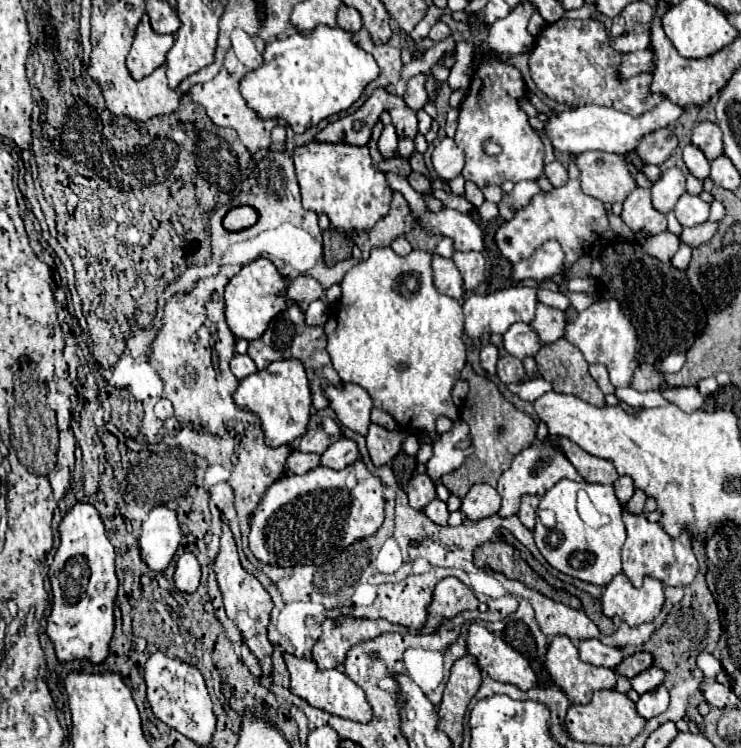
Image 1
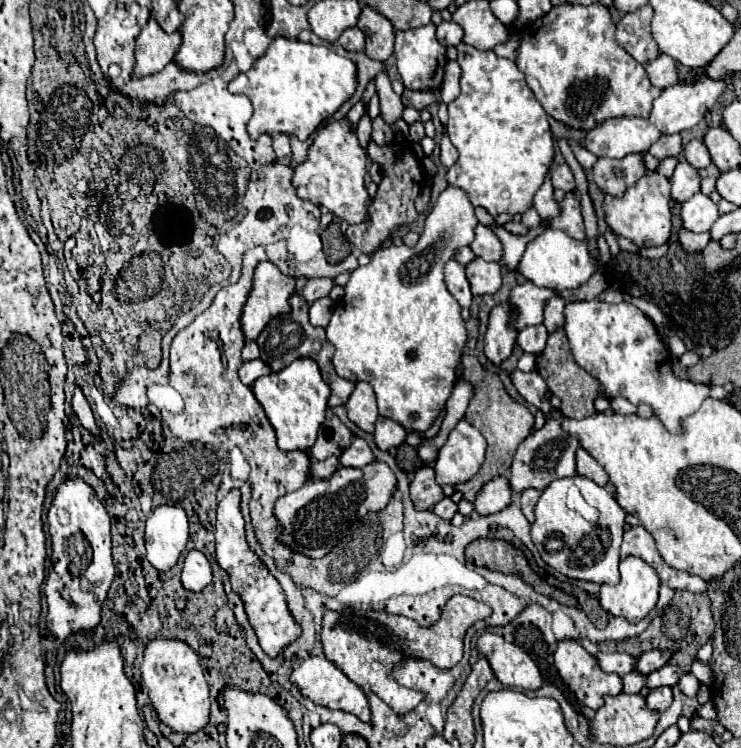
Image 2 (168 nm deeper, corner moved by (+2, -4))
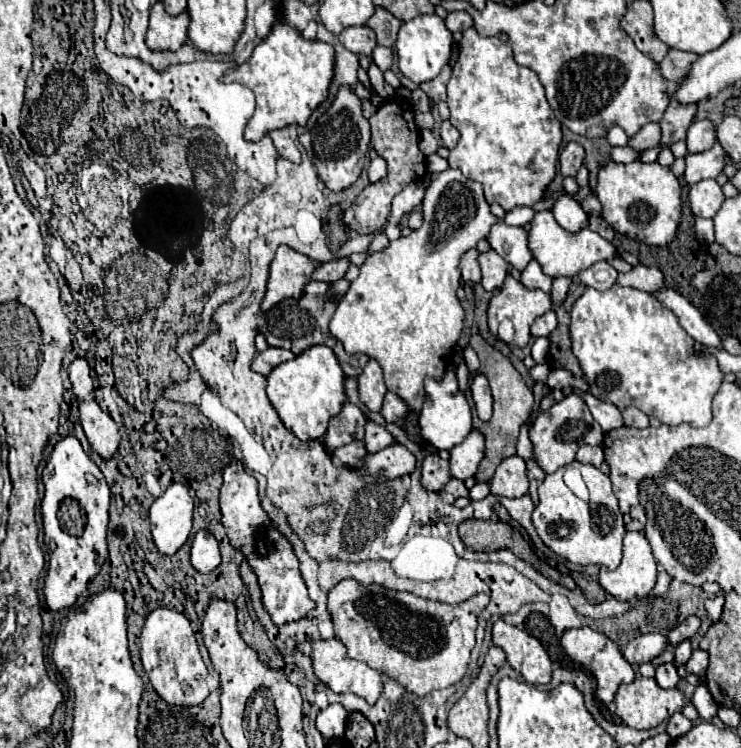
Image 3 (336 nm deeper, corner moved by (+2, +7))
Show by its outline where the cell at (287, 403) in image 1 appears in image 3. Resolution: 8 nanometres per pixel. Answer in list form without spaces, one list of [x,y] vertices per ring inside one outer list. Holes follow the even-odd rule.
[[[314,345],[306,349],[302,355],[286,363],[280,363],[270,371],[266,379],[268,379],[266,393],[270,403],[278,411],[284,427],[302,441],[320,439],[326,433],[330,417],[340,413],[340,407],[346,399],[344,373],[332,349],[326,345]]]

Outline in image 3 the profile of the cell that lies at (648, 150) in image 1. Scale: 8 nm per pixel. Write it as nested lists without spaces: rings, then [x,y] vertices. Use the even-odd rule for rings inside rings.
[[[670,101],[666,113],[660,119],[660,129],[662,129],[660,145],[670,147],[676,141],[684,141],[686,131],[694,119],[694,113],[696,105],[674,105],[674,101]]]

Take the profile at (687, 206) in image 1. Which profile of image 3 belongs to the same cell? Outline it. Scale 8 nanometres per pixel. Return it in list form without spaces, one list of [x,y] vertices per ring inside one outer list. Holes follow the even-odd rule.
[[[706,179],[706,181],[700,181],[690,187],[688,201],[690,201],[690,209],[692,209],[694,217],[712,219],[718,213],[720,205],[724,201],[724,195],[722,195],[720,185],[714,179]]]

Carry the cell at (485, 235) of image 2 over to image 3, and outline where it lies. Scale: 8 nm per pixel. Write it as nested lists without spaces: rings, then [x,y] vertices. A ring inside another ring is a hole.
[[[500,221],[492,225],[486,241],[502,259],[506,259],[518,271],[522,271],[532,261],[532,253],[528,249],[528,233],[522,227],[510,227]]]

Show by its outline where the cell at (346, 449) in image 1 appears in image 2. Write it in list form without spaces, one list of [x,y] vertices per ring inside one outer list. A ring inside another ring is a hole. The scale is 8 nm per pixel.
[[[356,438],[352,442],[352,446],[340,456],[340,464],[342,466],[354,466],[354,468],[364,468],[366,464],[374,462],[374,454],[372,454],[372,448],[368,446],[366,440],[362,438]]]

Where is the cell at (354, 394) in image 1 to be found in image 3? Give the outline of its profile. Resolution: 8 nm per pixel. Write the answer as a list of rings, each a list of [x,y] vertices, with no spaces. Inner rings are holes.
[[[370,359],[362,375],[358,377],[358,397],[370,411],[380,411],[384,393],[386,393],[386,385],[384,385],[382,369],[374,359]]]

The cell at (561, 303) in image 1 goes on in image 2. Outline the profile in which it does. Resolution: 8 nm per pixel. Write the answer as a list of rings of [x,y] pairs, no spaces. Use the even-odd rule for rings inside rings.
[[[598,298],[568,302],[564,314],[570,350],[576,362],[598,380],[602,396],[608,400],[622,396],[634,406],[644,402],[652,406],[668,432],[682,434],[682,420],[692,416],[710,396],[710,386],[674,376],[670,352],[660,340],[652,320],[632,302],[608,304]]]

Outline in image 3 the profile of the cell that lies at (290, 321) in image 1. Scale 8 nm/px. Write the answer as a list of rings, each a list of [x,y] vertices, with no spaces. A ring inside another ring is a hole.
[[[310,281],[304,287],[304,293],[298,299],[284,299],[278,305],[274,305],[270,311],[264,313],[262,323],[260,323],[260,333],[266,337],[270,347],[282,347],[282,349],[288,349],[288,351],[292,351],[296,355],[300,355],[302,351],[306,351],[312,345],[328,345],[334,351],[334,355],[338,357],[344,375],[346,377],[358,377],[362,373],[364,365],[368,363],[368,357],[362,355],[362,353],[348,355],[344,351],[342,343],[330,335],[328,323],[330,323],[330,319],[334,315],[336,305],[334,305],[332,299],[326,297],[326,291],[328,291],[328,283]]]

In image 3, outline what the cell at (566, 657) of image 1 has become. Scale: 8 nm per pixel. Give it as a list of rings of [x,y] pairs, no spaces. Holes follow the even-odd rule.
[[[590,627],[568,629],[568,631],[562,635],[560,643],[562,643],[564,653],[570,657],[570,661],[576,663],[576,665],[580,665],[582,671],[586,671],[588,675],[594,677],[594,681],[596,681],[594,695],[596,695],[596,699],[600,699],[600,701],[606,703],[606,705],[612,703],[614,693],[618,691],[618,687],[620,687],[622,683],[630,683],[630,681],[634,681],[634,677],[636,677],[632,665],[622,657],[620,647],[618,647],[616,643],[612,643],[606,635],[602,635],[602,633],[598,633],[598,631],[592,631]]]

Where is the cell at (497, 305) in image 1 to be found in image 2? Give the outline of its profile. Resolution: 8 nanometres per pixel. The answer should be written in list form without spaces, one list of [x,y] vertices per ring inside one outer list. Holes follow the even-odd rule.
[[[532,282],[518,284],[512,294],[510,294],[510,304],[514,306],[514,316],[512,316],[512,326],[514,328],[526,328],[526,326],[536,326],[542,324],[544,320],[544,306],[550,300],[554,292],[548,288],[540,288]]]

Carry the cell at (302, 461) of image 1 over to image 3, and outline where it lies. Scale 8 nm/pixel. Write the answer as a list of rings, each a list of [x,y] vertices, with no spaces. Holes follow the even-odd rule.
[[[354,441],[350,445],[342,445],[342,447],[338,447],[334,451],[334,459],[338,463],[346,465],[346,467],[352,467],[352,469],[356,469],[362,463],[364,455],[366,455],[366,449],[364,449],[362,441]]]

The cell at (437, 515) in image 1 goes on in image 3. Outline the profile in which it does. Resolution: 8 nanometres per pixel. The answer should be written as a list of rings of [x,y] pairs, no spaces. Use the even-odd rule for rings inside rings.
[[[450,479],[450,481],[444,485],[442,493],[452,493],[456,499],[458,499],[458,497],[468,497],[468,489],[464,487],[464,483],[462,483],[460,479]]]

